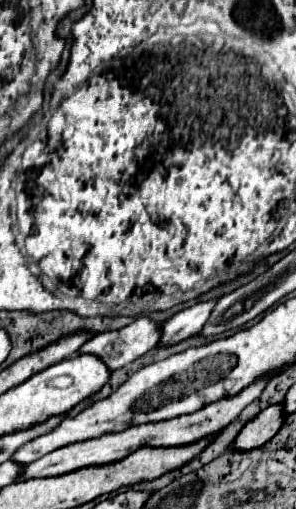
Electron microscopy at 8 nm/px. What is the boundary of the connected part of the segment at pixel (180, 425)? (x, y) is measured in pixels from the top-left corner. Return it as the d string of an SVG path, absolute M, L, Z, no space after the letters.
M269 373L269 377L263 375L263 377L259 377L257 381L253 381L247 389L241 389L237 395L233 395L233 397L223 397L223 399L219 399L219 401L213 401L213 403L205 405L203 409L199 409L199 411L195 411L195 413L187 413L187 415L179 415L179 417L165 419L165 421L155 421L155 423L131 425L131 427L127 427L127 429L123 429L123 431L119 431L119 433L117 433L117 431L115 431L115 433L105 433L105 435L95 437L95 439L85 439L85 441L79 441L79 443L71 443L71 445L65 445L65 447L61 447L61 449L55 449L55 451L47 453L45 457L41 457L39 461L33 461L31 465L27 465L27 469L23 469L23 477L21 477L19 481L23 481L23 479L33 479L33 477L55 477L55 475L69 473L69 471L75 471L75 469L81 469L81 467L89 467L89 465L113 463L113 461L119 461L119 459L127 457L129 453L133 453L135 449L145 447L145 445L147 445L147 447L177 447L177 445L189 445L189 443L193 443L193 441L199 441L199 439L203 439L203 437L215 433L215 431L227 427L233 419L237 419L239 413L241 413L251 401L255 401L255 399L263 393L263 389L267 387L267 383L269 383L273 377L275 377L275 375L271 375L271 373Z

